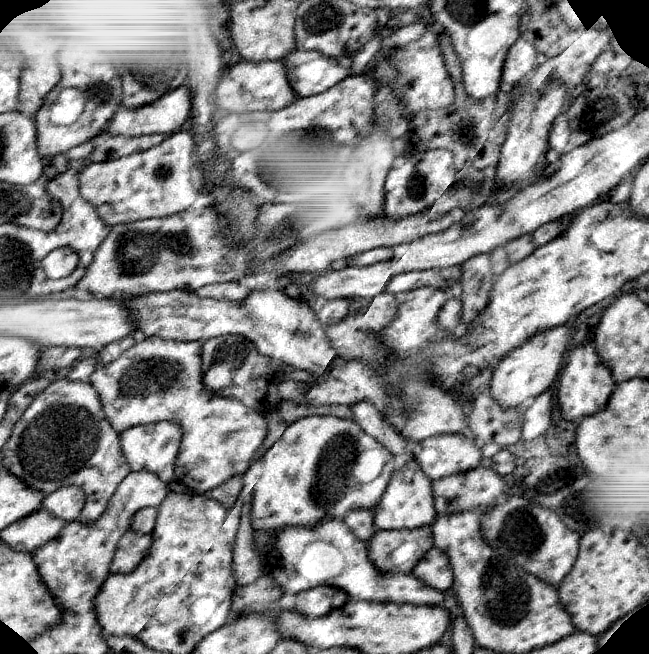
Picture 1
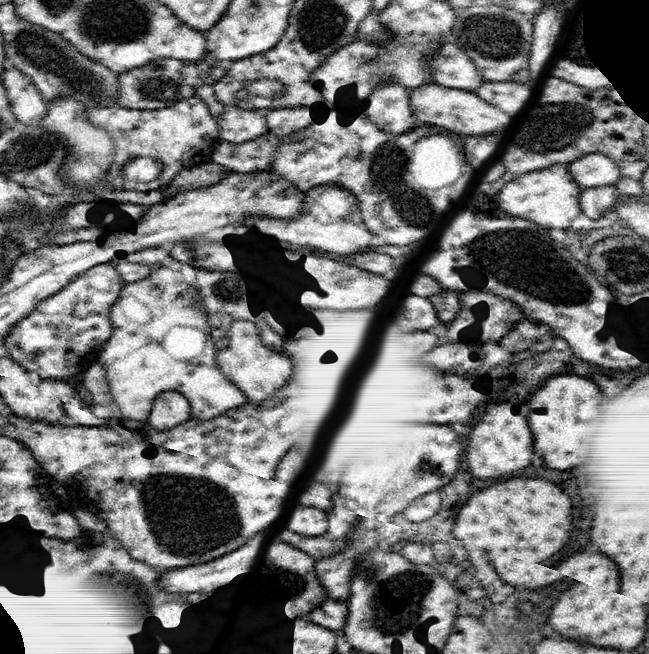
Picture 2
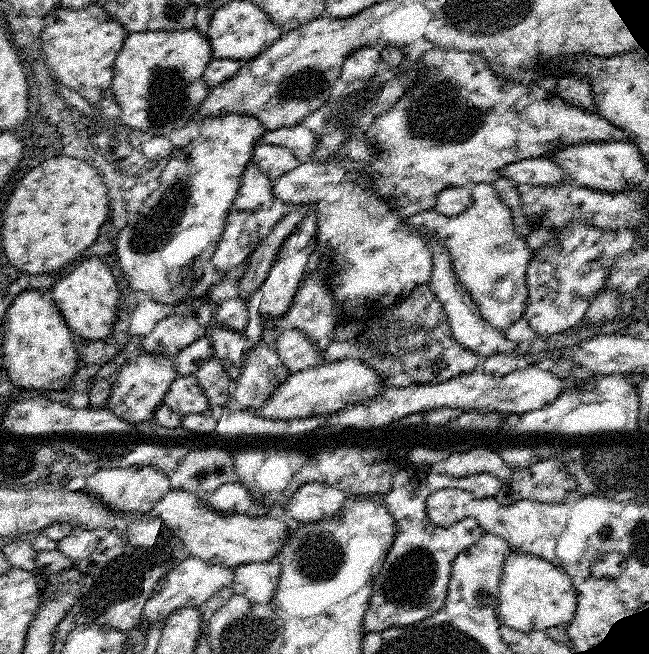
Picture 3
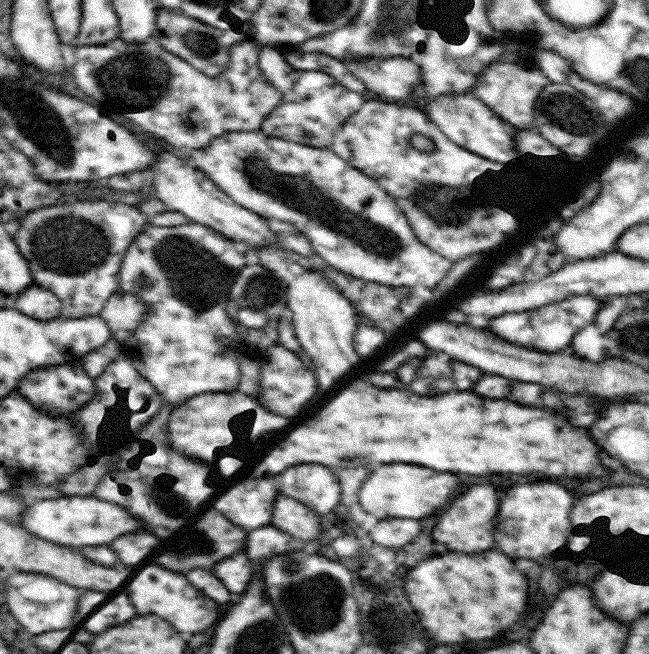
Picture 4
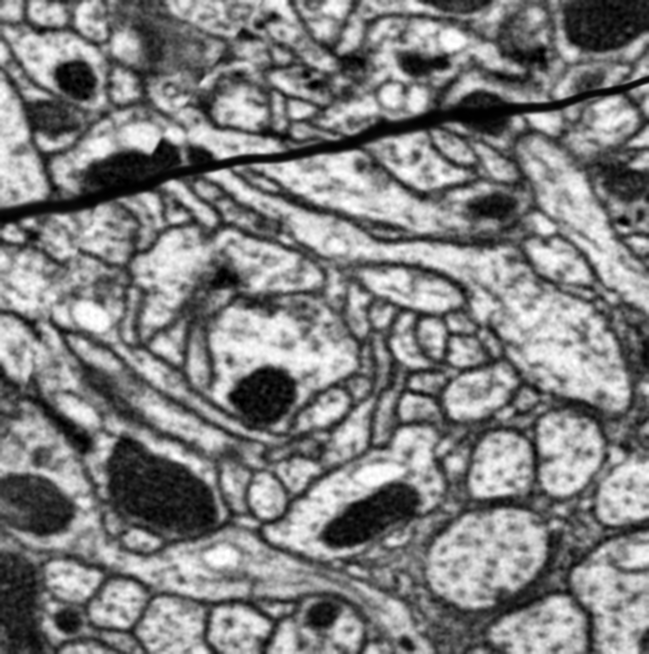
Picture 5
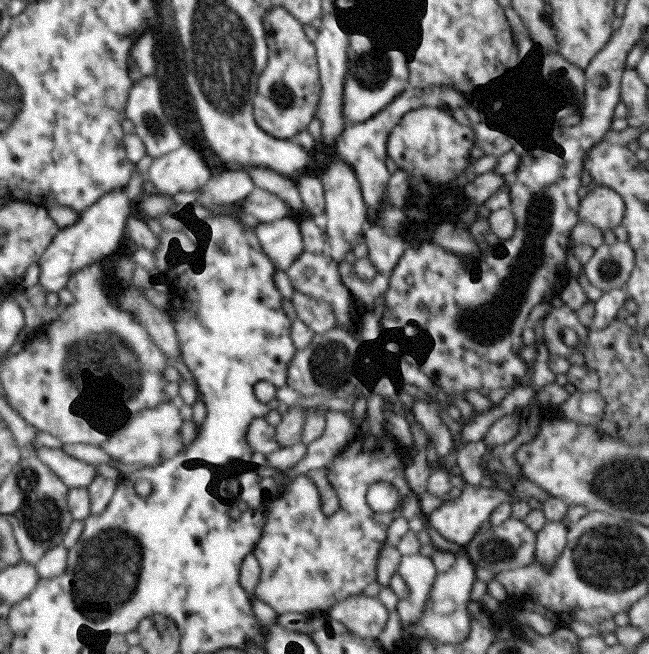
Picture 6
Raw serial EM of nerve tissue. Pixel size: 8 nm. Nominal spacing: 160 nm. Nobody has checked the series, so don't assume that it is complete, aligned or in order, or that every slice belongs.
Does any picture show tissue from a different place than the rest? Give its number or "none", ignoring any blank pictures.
6

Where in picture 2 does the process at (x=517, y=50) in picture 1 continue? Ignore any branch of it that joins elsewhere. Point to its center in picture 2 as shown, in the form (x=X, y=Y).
(x=596, y=170)

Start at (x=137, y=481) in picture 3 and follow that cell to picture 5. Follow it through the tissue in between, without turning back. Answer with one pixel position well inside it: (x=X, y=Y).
(x=556, y=258)

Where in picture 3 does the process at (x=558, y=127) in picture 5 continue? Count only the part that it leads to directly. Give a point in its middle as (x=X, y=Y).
(x=258, y=583)

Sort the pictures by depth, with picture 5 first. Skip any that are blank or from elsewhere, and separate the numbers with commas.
5, 3, 2, 4, 1

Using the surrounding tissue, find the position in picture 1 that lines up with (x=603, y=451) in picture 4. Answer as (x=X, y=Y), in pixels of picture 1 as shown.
(x=636, y=228)

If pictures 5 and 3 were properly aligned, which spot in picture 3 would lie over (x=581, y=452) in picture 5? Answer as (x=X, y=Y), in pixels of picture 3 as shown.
(x=30, y=368)

